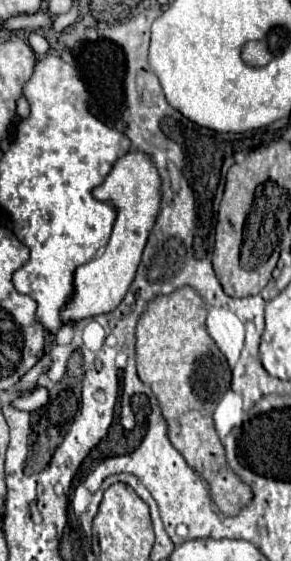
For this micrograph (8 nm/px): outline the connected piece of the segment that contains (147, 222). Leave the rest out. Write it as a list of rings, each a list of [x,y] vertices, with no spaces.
[[[128,151],[124,157],[120,157],[114,163],[106,181],[94,189],[94,197],[98,201],[114,205],[116,221],[112,227],[110,241],[104,247],[104,255],[94,257],[92,261],[80,265],[74,271],[72,297],[60,311],[62,323],[72,327],[82,319],[90,319],[90,317],[114,311],[124,299],[134,279],[136,267],[140,263],[140,255],[160,215],[160,205],[162,205],[162,179],[152,157],[144,151]]]

